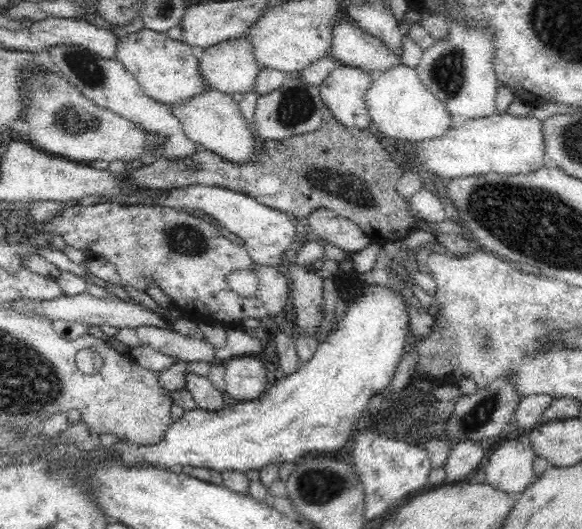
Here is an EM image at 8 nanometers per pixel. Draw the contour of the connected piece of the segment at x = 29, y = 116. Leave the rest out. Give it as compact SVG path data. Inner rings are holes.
M55 69L52 72L44 72L42 76L38 74L32 80L26 78L26 93L28 93L28 100L24 102L26 103L24 119L30 129L26 140L35 148L47 150L49 154L54 156L83 164L92 163L94 160L105 160L106 162L116 162L116 160L136 162L136 160L140 160L143 164L147 164L161 158L156 150L160 150L162 144L166 142L164 137L136 128L132 121L126 120L111 110L100 108L73 86L69 86L68 81Z

